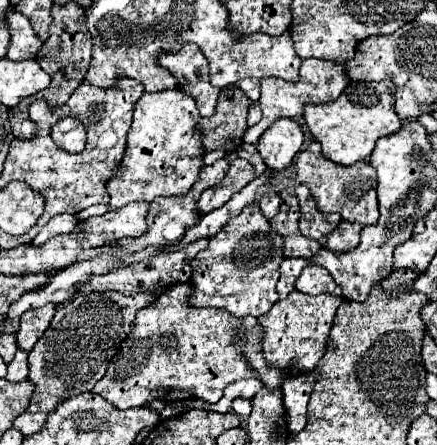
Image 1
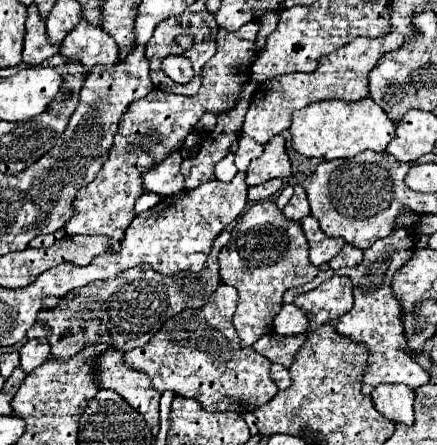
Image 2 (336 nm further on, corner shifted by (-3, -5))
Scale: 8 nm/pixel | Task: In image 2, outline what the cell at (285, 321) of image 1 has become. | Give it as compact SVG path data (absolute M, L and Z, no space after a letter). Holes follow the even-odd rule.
M294 303L290 305L282 305L280 313L274 317L274 331L282 337L290 337L290 335L302 335L308 331L310 327L310 313L296 307Z

